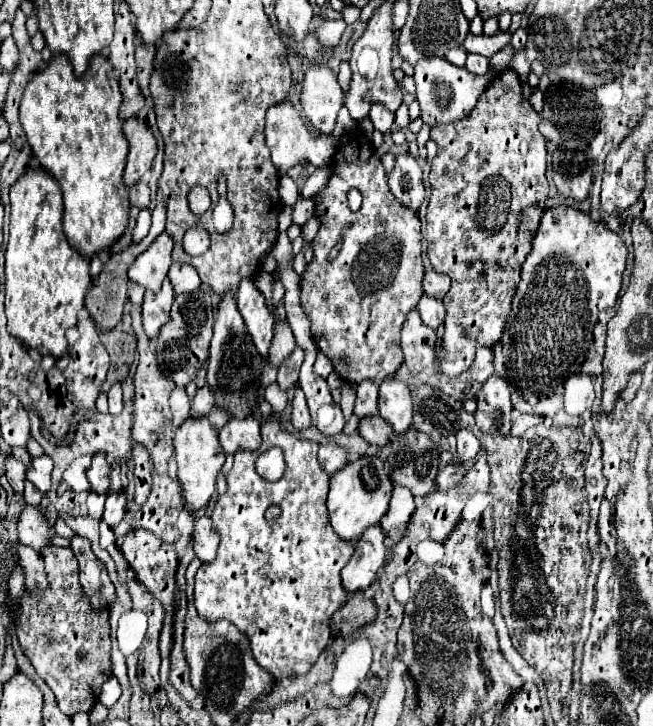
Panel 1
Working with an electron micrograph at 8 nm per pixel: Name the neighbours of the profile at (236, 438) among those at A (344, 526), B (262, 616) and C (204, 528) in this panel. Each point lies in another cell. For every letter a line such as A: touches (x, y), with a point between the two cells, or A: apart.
A: apart
B: touches (260, 443)
C: apart

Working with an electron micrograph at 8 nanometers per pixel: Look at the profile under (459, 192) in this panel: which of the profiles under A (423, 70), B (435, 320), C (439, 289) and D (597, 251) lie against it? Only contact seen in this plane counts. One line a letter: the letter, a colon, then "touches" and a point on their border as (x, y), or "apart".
A: touches (471, 108)
B: touches (445, 310)
C: touches (449, 279)
D: touches (520, 275)

